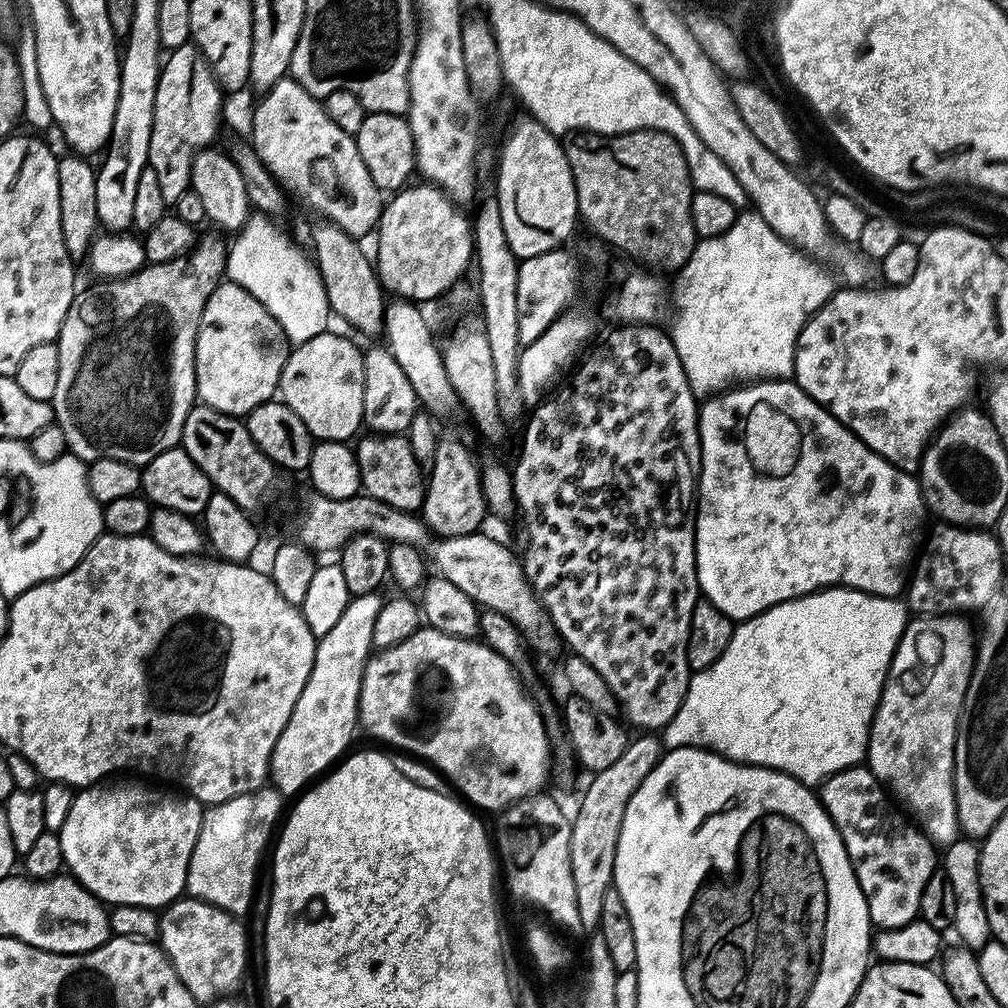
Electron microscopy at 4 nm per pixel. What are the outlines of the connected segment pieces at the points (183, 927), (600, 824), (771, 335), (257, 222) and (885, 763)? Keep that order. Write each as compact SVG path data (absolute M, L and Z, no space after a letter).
M191 898L172 901L159 918L158 943L192 997L197 1002L231 997L248 964L248 936L241 921L213 904Z
M640 734L637 738L629 739L626 750L622 750L622 755L614 761L611 766L606 766L606 770L595 773L588 784L588 789L584 792L584 797L580 800L580 809L576 816L571 817L572 829L570 830L570 870L574 874L574 894L578 902L578 914L580 915L580 928L595 929L600 922L600 911L602 910L602 898L606 896L606 890L612 887L612 875L614 874L614 854L618 844L618 834L622 828L622 814L626 812L626 802L634 794L650 772L659 762L662 755L662 740L656 734Z
M748 210L748 213L737 215L730 227L722 234L710 236L701 239L696 248L692 251L692 257L684 263L683 268L675 273L676 285L670 288L670 304L676 307L676 317L672 320L670 335L674 346L678 350L678 358L682 362L682 370L686 370L686 378L690 382L692 391L697 397L707 398L737 382L756 382L761 378L788 378L793 375L794 354L796 353L796 343L798 334L802 330L804 323L820 309L821 306L829 300L834 291L832 285L833 277L830 275L827 267L821 266L811 256L805 256L801 249L795 248L788 241L783 240L754 210Z
M249 215L244 227L235 233L236 241L227 249L226 276L270 310L278 326L282 326L289 345L295 346L310 342L310 338L329 327L330 309L320 272L309 253L304 253L276 224L279 223L273 217Z
M920 614L915 618L909 619L907 626L904 628L902 638L896 647L896 653L892 659L892 665L888 671L888 677L884 683L884 689L880 695L880 701L876 707L876 713L872 719L870 734L868 735L866 766L875 774L875 776L878 777L878 779L880 779L880 783L884 785L885 789L887 789L887 791L891 793L891 795L895 797L895 799L899 801L909 813L911 813L914 817L915 823L923 828L926 835L932 840L932 843L937 846L947 846L952 844L961 835L960 819L958 818L958 810L956 809L956 731L952 729L952 720L960 720L960 715L956 713L956 696L960 696L960 688L968 688L968 683L972 677L972 667L976 661L977 643L978 636L974 631L973 621L971 624L971 622L968 621L968 618L965 618L963 615Z

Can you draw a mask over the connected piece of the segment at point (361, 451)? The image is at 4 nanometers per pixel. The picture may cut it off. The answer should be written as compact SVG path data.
M367 434L359 437L360 445L355 445L356 461L360 471L360 487L378 502L386 502L403 512L416 512L424 502L426 485L425 473L421 472L414 458L407 435Z

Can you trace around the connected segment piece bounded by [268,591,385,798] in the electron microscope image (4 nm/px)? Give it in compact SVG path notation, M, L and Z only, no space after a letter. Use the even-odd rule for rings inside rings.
M375 591L352 596L346 610L342 610L342 618L338 618L338 623L317 639L310 678L302 694L298 694L290 722L286 722L286 730L282 730L272 757L268 759L271 787L281 797L295 797L303 793L349 751L348 743L352 740L352 731L357 731L362 707L360 679L369 656L374 652L374 621L385 602L385 597L380 595L379 591Z

